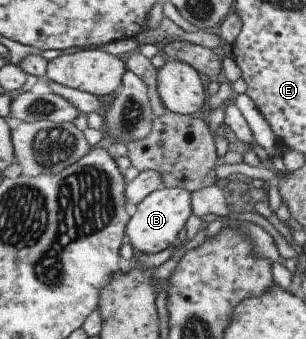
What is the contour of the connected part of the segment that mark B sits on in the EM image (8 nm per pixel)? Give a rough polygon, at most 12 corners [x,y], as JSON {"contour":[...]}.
{"contour":[[160,187],[132,209],[127,240],[160,253],[180,239],[190,195]]}

